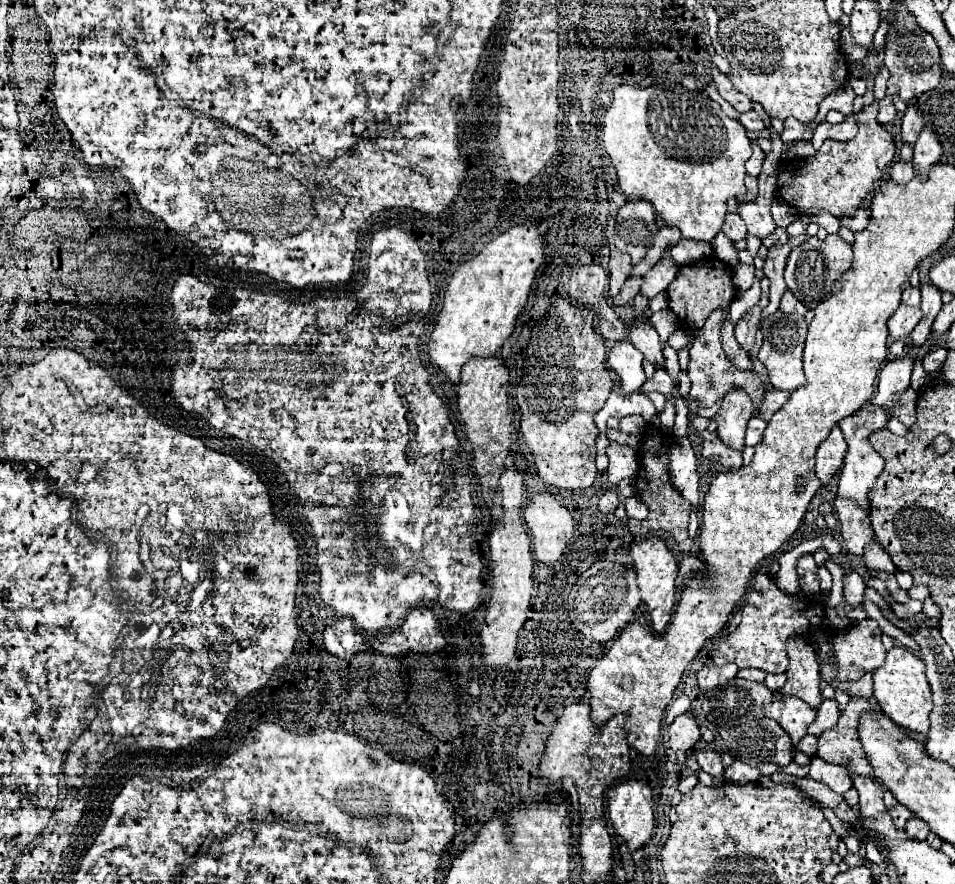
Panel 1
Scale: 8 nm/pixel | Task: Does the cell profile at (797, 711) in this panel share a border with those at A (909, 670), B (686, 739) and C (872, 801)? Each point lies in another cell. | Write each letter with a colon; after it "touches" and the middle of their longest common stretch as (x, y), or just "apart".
A: apart
B: apart
C: apart

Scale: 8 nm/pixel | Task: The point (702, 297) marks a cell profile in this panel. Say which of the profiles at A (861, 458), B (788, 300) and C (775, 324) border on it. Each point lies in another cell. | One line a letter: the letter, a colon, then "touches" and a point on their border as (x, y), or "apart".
A: apart
B: apart
C: apart

